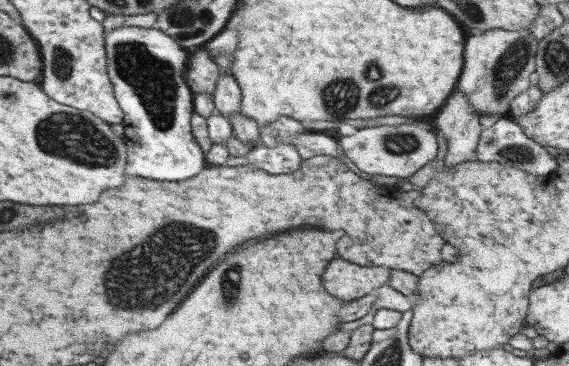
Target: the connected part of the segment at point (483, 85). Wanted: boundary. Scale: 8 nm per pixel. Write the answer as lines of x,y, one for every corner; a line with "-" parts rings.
483,30
479,36
465,38
463,68
457,78
457,88
467,96
477,114
509,116
509,102
533,82
537,38
525,30

